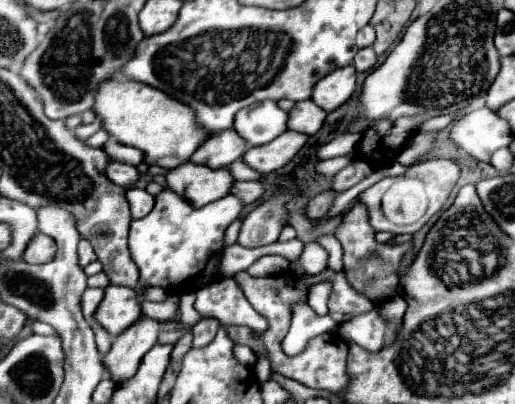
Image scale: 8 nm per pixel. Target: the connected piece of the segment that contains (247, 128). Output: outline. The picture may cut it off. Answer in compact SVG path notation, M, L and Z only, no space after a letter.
M275 100L251 104L251 108L243 108L237 114L233 128L251 146L261 146L287 130L287 112L281 110Z

